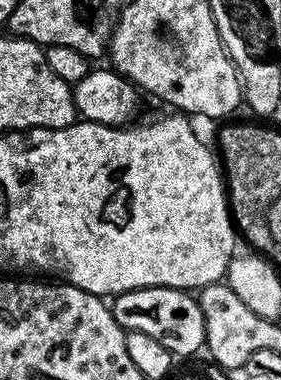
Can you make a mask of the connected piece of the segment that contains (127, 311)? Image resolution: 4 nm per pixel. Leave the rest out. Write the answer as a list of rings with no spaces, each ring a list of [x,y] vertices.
[[[168,286],[130,290],[128,293],[115,296],[110,308],[113,317],[122,328],[146,333],[177,358],[194,355],[198,350],[201,352],[205,348],[204,313],[197,298],[189,290]]]

